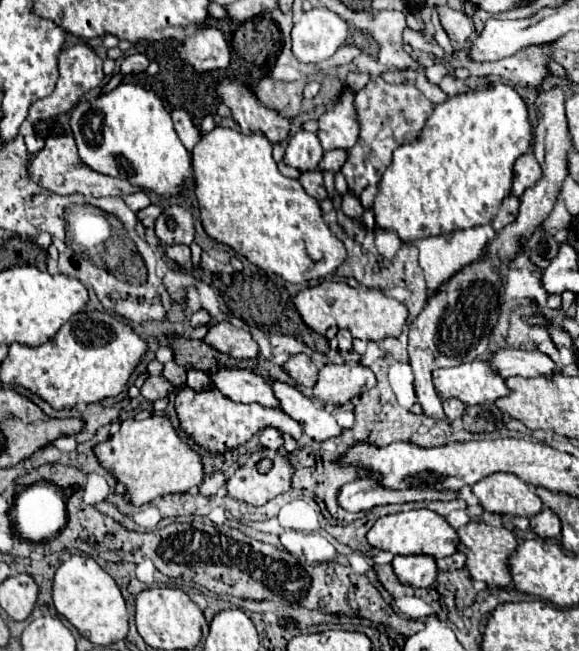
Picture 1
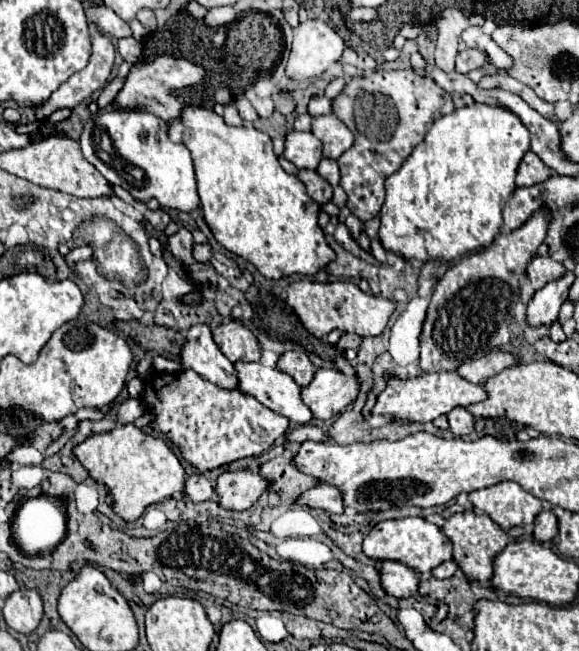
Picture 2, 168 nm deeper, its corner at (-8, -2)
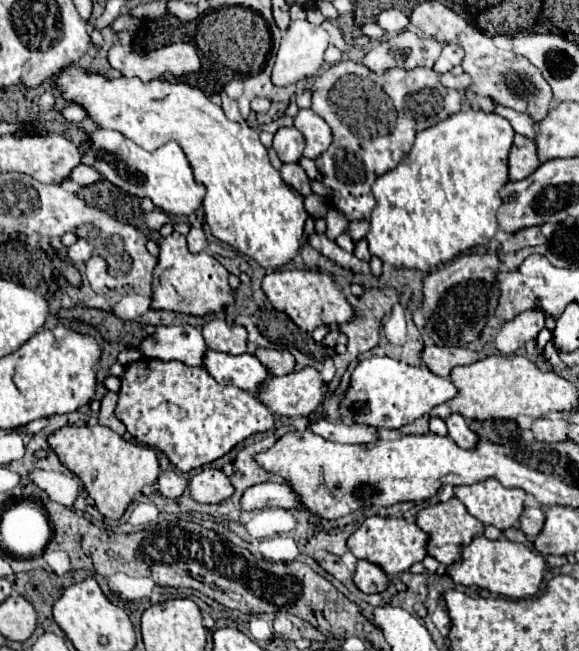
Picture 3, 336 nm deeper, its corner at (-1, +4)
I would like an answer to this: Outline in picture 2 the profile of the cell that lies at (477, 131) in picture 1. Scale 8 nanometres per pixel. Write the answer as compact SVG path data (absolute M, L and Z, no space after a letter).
M473 103L439 117L427 131L423 143L403 161L401 169L385 181L385 203L381 207L379 241L385 249L405 259L453 261L467 251L487 247L503 225L503 207L515 191L515 175L523 155L529 151L529 131L521 119L499 105Z

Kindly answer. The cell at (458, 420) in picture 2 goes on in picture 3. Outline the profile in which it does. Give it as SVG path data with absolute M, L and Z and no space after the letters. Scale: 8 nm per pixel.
M450 415L446 419L448 425L448 435L456 441L456 445L460 445L462 449L472 449L472 445L476 445L476 441L480 441L480 437L466 425L462 415Z

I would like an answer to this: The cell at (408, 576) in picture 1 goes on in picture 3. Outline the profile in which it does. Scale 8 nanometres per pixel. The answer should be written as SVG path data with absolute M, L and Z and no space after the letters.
M358 561L352 579L354 579L354 585L362 593L380 593L388 585L386 573L378 565L374 565L370 561Z

